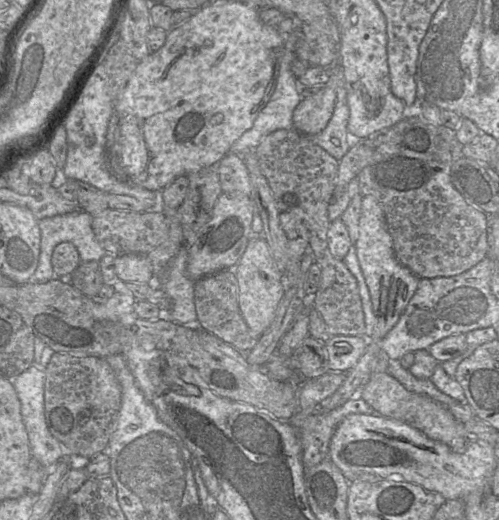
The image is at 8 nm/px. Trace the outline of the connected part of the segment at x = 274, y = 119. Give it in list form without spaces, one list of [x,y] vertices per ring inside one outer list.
[[[295,30],[285,36],[285,54],[281,58],[280,74],[278,76],[276,88],[265,107],[256,117],[252,127],[244,132],[239,139],[237,139],[230,147],[228,153],[241,154],[248,151],[256,151],[256,147],[262,140],[273,131],[279,129],[294,129],[292,115],[298,103],[304,99],[297,91],[296,79],[297,77],[291,71],[291,63],[297,58],[295,54],[296,42],[302,36],[301,30]]]

